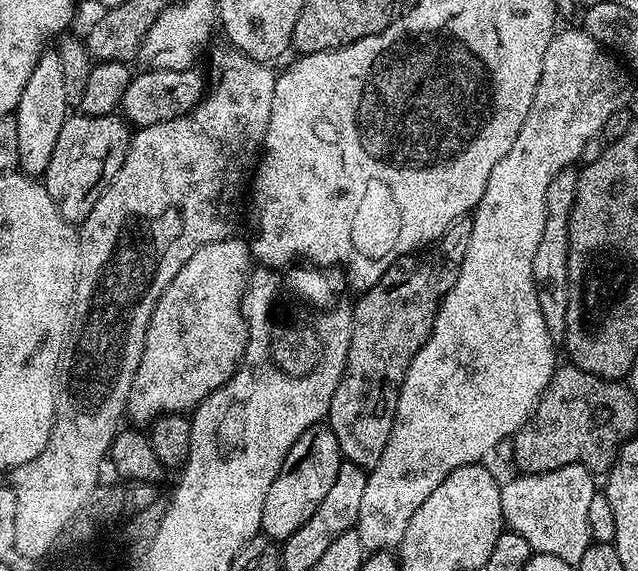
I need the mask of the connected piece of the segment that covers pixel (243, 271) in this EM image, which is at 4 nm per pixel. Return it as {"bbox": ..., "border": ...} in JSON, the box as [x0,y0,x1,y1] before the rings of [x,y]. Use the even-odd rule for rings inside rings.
{"bbox":[127,237,254,420],"border":[[[240,237],[223,239],[211,243],[182,267],[178,277],[170,283],[162,293],[154,313],[150,317],[150,325],[146,333],[146,341],[142,349],[142,361],[138,365],[138,373],[134,375],[134,385],[130,389],[127,414],[136,419],[155,420],[169,413],[188,413],[199,407],[200,402],[208,395],[214,394],[232,374],[240,368],[244,361],[244,350],[248,344],[248,326],[244,320],[242,301],[250,282],[250,272],[254,260],[247,242]]]}

